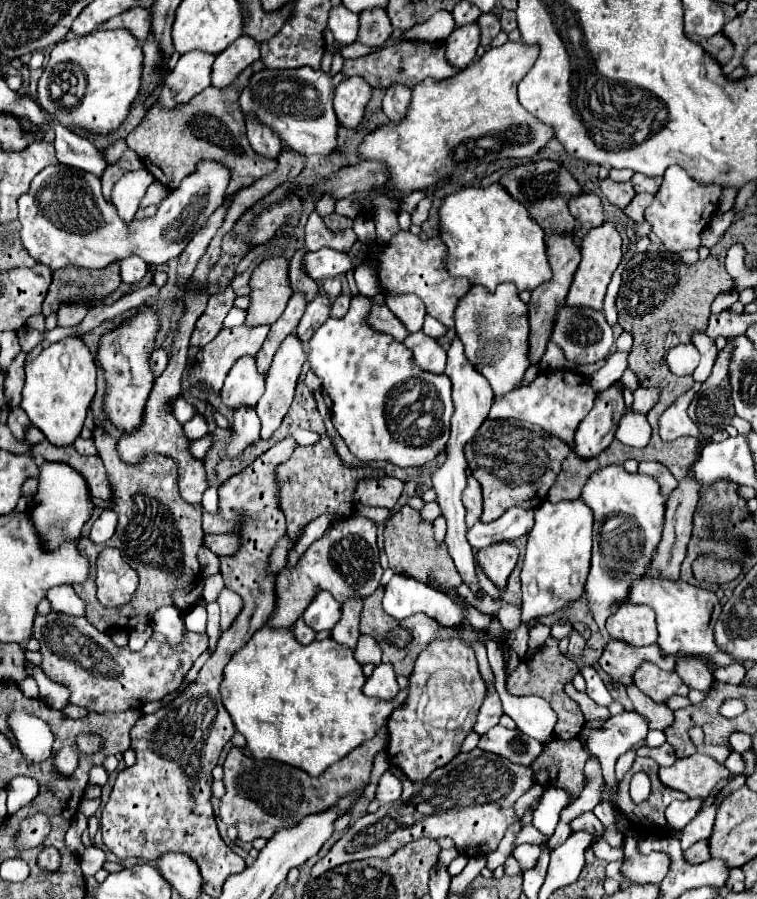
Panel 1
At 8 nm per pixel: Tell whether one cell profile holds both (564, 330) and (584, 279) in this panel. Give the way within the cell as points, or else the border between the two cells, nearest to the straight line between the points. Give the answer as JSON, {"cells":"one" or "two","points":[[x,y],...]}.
{"cells":"two","points":[[566,304],[570,308],[591,308],[592,310],[603,312]]}

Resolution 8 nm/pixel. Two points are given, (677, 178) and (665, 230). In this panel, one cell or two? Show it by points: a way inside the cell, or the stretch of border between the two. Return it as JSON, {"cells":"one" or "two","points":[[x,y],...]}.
{"cells":"one","points":[[675,204]]}

